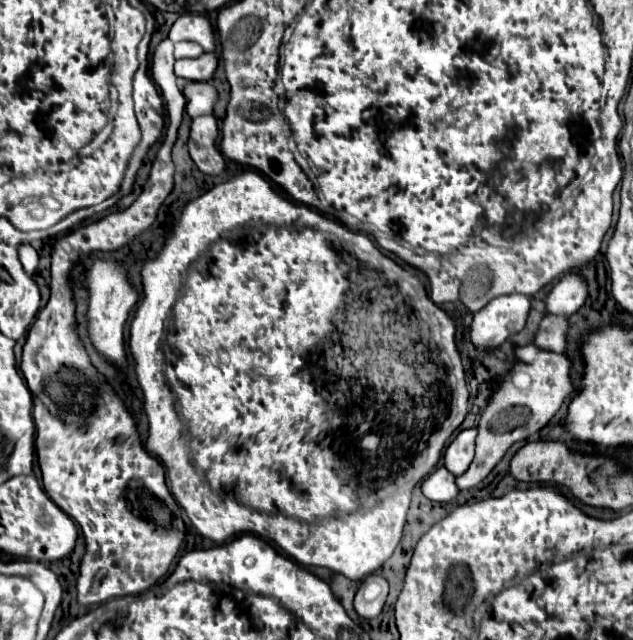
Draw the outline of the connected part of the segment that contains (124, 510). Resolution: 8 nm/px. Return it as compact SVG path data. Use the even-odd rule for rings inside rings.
M164 40L152 56L152 78L162 90L170 126L152 164L150 178L130 208L80 226L68 236L56 240L50 268L50 300L39 311L26 336L20 364L34 408L40 404L40 412L32 410L32 414L36 424L36 456L42 470L44 490L58 508L80 526L86 542L86 554L76 580L76 602L80 606L102 604L110 598L144 592L166 576L184 538L182 508L166 488L162 464L148 456L140 446L132 416L106 378L92 366L90 356L76 334L76 306L70 288L70 270L82 254L88 256L92 252L118 250L130 238L148 230L156 220L160 204L172 192L174 164L170 154L186 106L186 98L178 88L178 78L174 76L176 60L172 52L174 44Z

